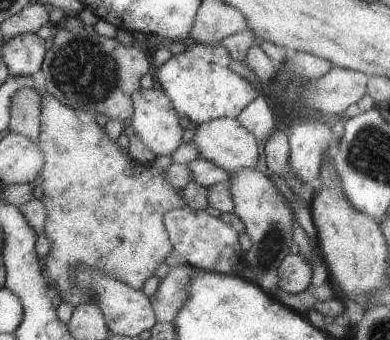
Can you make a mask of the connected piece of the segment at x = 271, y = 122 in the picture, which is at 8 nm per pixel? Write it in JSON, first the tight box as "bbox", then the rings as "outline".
{"bbox":[236,95,275,147],"outline":[[[256,95],[253,101],[250,101],[237,114],[236,120],[241,127],[244,127],[249,133],[253,134],[257,143],[261,142],[262,147],[270,135],[275,131],[275,119],[273,119],[273,111],[267,105],[267,101]]]}

